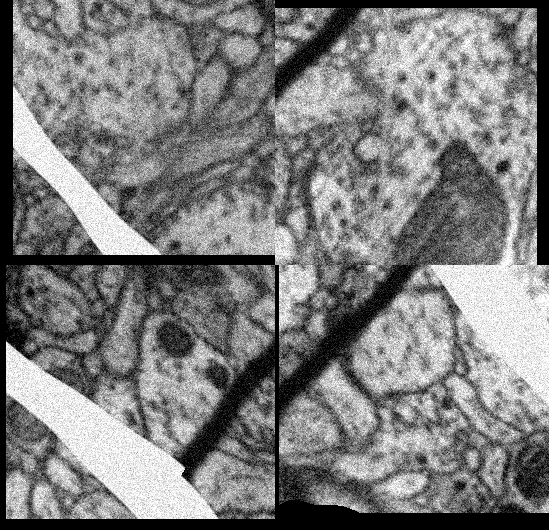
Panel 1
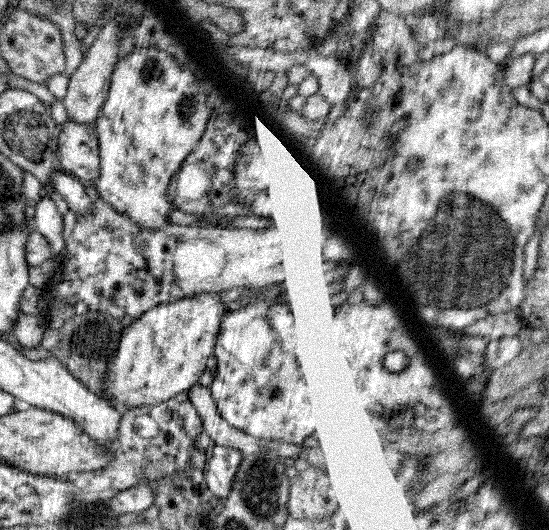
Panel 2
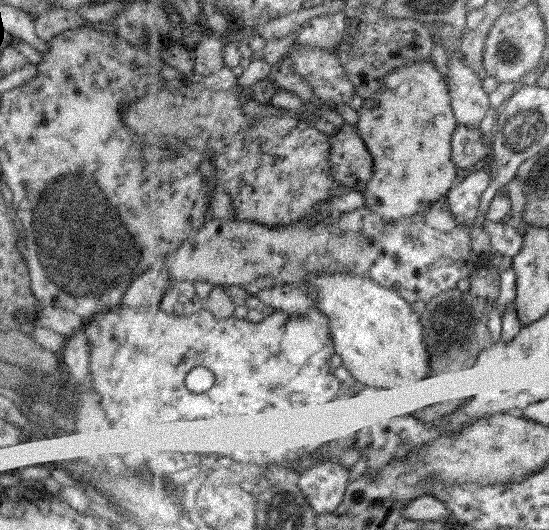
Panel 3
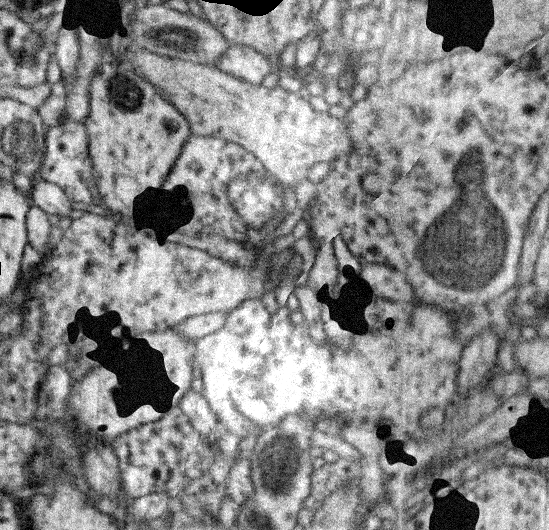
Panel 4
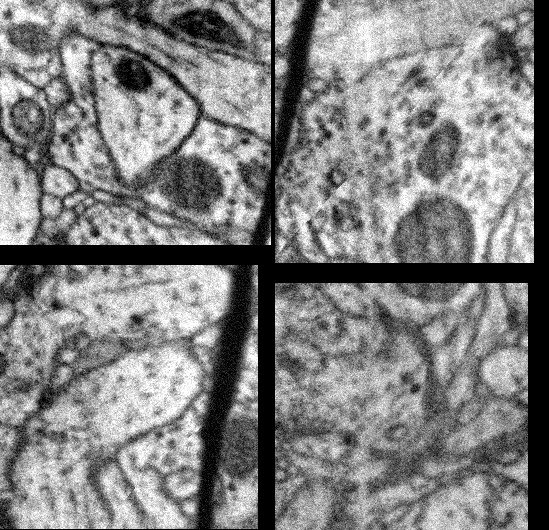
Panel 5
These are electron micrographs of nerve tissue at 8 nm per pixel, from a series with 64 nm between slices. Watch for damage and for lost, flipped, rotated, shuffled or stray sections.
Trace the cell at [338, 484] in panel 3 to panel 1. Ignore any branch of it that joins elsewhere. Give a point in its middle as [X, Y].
[494, 459]

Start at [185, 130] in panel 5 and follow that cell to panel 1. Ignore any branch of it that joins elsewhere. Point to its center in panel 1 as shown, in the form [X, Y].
[187, 383]

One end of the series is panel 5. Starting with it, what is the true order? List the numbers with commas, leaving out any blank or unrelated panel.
5, 4, 1, 2, 3

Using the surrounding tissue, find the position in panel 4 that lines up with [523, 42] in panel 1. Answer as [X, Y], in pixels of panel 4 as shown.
[538, 59]

